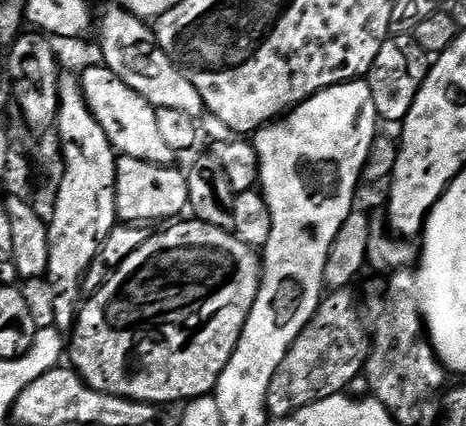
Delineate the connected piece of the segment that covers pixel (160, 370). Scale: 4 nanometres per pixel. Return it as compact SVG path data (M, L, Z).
M196 218L187 219L180 219L178 222L164 227L167 229L157 233L156 236L155 233L148 235L146 242L137 250L133 250L133 254L129 254L129 258L125 258L125 262L121 262L119 269L110 273L105 283L86 297L87 305L84 308L82 305L78 309L77 319L74 321L74 324L76 323L75 337L72 340L70 337L69 340L69 360L71 356L70 363L90 388L101 390L105 394L120 396L126 400L140 400L156 406L175 404L178 400L180 402L196 400L198 396L210 396L214 393L215 383L219 381L221 370L225 370L225 366L241 338L249 312L253 310L253 302L259 293L259 281L263 278L261 256L256 249L250 248L245 242L238 240L234 231L218 229L217 226L211 226Z

